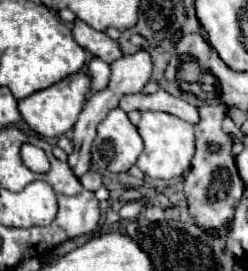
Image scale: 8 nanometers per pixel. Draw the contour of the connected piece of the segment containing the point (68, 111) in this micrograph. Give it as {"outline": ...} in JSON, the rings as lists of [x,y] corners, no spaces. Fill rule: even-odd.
{"outline":[[[86,73],[70,75],[70,77],[54,83],[48,89],[36,91],[30,97],[20,99],[18,101],[18,111],[20,111],[22,119],[28,123],[30,131],[34,131],[42,137],[60,137],[74,127],[74,121],[78,119],[78,113],[82,111],[82,105],[86,101],[88,91],[90,91],[90,83],[92,83],[92,79]]]}

